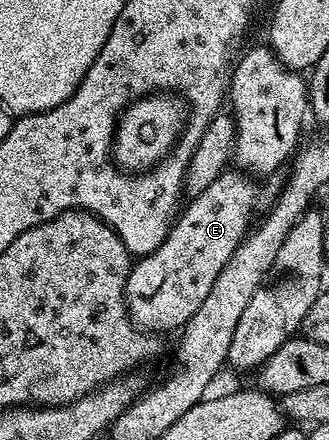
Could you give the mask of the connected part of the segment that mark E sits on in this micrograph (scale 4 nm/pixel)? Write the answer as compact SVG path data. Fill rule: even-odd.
M239 171L234 172L222 172L213 183L209 184L209 187L206 187L205 191L190 198L176 216L161 247L157 247L157 251L153 251L148 257L138 258L132 264L125 287L127 314L139 328L156 335L163 335L166 329L182 330L187 321L193 319L193 311L197 311L197 307L201 307L201 303L205 303L205 295L209 295L209 290L213 288L217 275L221 275L221 267L225 267L225 263L229 263L233 251L237 251L237 247L247 236L249 232L247 223L250 221L251 211L255 207L255 195L257 199L257 185L255 187L251 182L254 180L250 176Z

